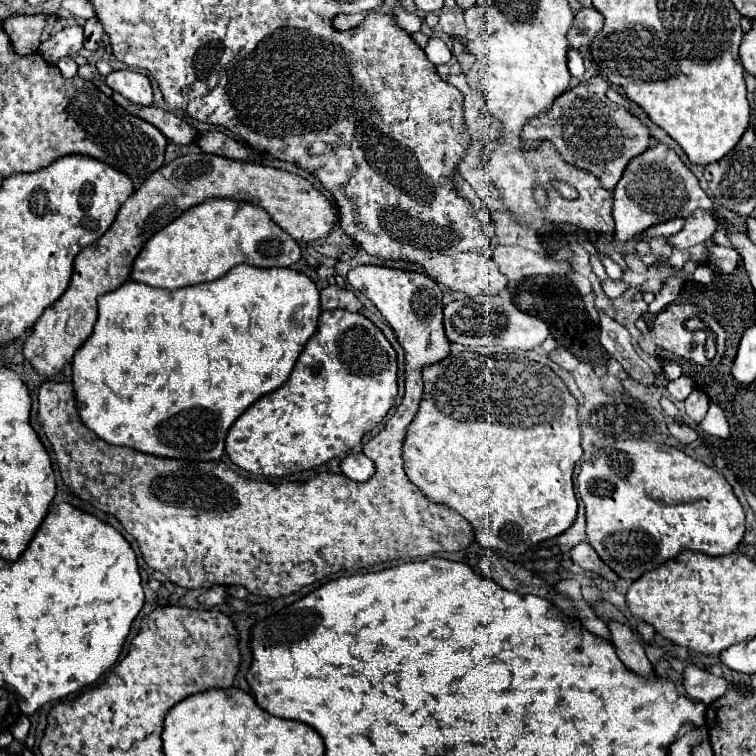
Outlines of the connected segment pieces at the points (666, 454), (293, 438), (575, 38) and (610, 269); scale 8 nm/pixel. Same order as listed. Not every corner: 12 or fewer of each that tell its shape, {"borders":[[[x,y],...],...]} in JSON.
{"borders":[[[616,441],[582,463],[588,543],[628,581],[746,529],[724,475]],[[322,311],[290,379],[226,437],[272,477],[354,449],[394,405],[396,351]],[[580,9],[568,31],[570,47],[590,47],[604,25],[594,9]],[[601,256],[610,279],[619,281],[623,271],[610,257]]]}

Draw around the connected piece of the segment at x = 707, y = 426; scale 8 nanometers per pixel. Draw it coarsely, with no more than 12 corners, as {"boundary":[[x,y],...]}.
{"boundary":[[710,403],[702,431],[728,437],[728,421],[720,405]]}

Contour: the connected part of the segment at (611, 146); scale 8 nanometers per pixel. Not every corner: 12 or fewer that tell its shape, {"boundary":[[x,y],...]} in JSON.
{"boundary":[[594,77],[522,129],[612,191],[650,147]]}

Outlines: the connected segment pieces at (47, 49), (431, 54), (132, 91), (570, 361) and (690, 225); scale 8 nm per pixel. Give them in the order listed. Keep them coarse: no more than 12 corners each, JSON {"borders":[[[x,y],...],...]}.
{"borders":[[[74,25],[46,39],[38,51],[48,63],[74,57],[84,29]],[[432,37],[424,53],[434,65],[448,63],[450,49]],[[132,69],[112,71],[106,85],[136,105],[152,105],[152,85]],[[564,347],[550,353],[550,359],[566,371],[578,367],[578,359]],[[696,209],[680,233],[672,235],[674,249],[704,243],[718,229],[718,219]]]}

